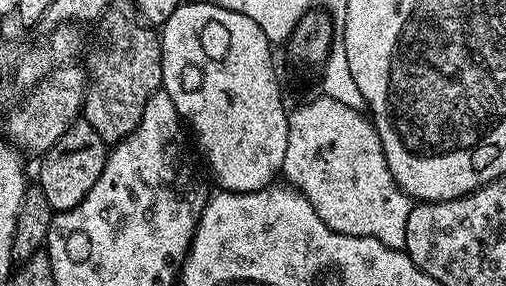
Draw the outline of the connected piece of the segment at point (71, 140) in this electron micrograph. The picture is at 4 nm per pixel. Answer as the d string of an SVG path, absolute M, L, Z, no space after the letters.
M74 121L67 128L65 135L61 135L61 139L57 139L57 143L42 154L40 161L43 162L39 165L37 187L45 191L51 210L55 213L69 211L77 207L89 191L93 191L93 183L97 183L97 179L101 179L101 171L105 171L108 152L109 146L103 142L101 135L97 135L97 131L93 131L93 127L89 127L87 121Z

